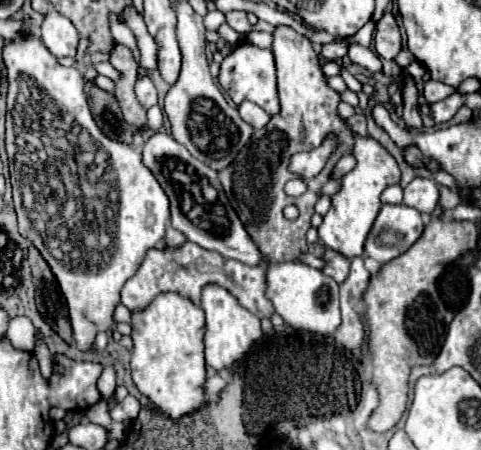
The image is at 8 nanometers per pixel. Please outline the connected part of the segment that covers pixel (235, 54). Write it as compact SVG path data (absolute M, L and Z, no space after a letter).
M250 42L238 44L222 60L218 82L222 84L222 88L228 92L228 96L232 98L232 102L236 106L240 106L244 100L250 100L250 102L258 104L260 108L264 108L270 116L274 116L280 111L275 60L271 49L258 48Z

